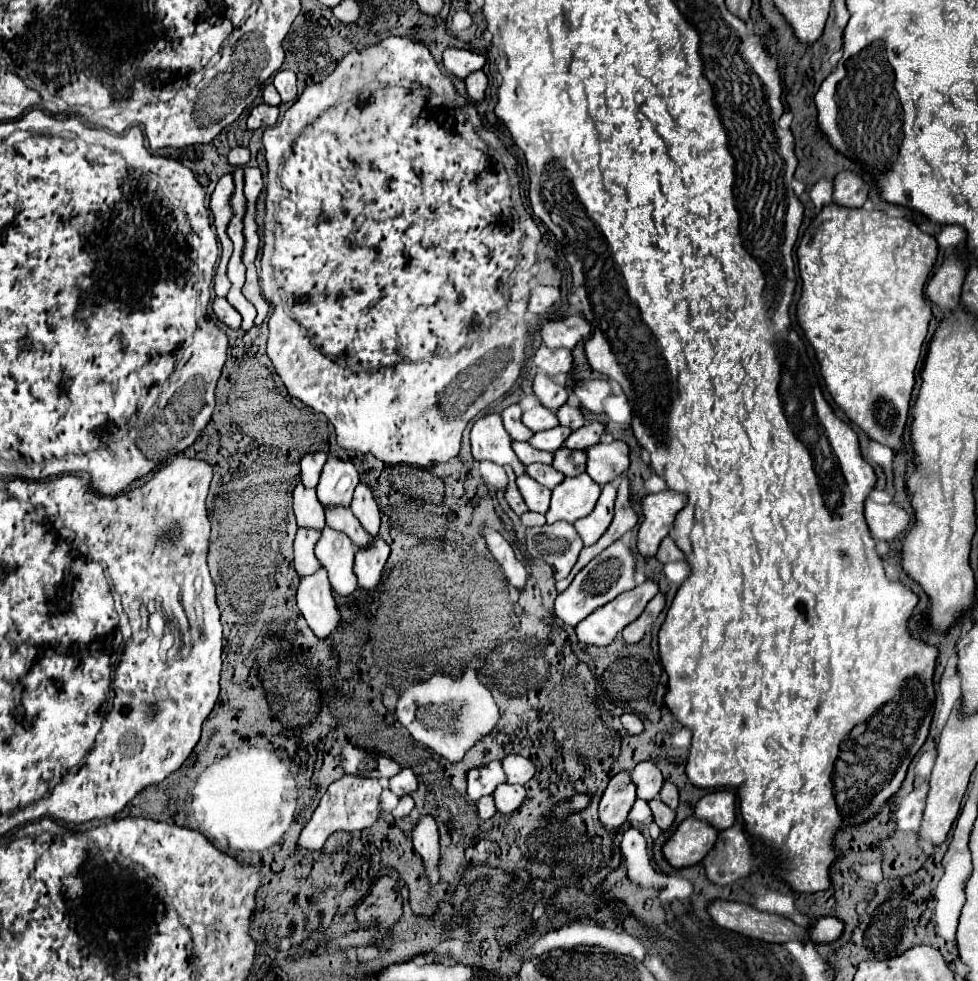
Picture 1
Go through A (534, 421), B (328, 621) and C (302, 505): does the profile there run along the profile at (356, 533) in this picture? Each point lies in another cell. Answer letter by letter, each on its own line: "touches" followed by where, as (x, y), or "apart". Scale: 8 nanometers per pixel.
A: apart
B: apart
C: touches (324, 516)

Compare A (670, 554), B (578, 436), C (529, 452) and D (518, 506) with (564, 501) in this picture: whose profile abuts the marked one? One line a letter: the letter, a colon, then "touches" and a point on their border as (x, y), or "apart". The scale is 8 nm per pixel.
A: apart
B: apart
C: apart
D: apart

